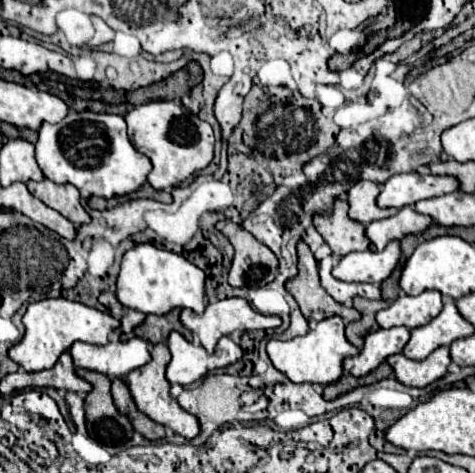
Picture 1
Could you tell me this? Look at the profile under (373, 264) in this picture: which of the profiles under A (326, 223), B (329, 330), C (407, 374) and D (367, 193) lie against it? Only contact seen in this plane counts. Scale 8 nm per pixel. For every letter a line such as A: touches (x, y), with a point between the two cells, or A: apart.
A: touches (354, 251)
B: apart
C: apart
D: apart

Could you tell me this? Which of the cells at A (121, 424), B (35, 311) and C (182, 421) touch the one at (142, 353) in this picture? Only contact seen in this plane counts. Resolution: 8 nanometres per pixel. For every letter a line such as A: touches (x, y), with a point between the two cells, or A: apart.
A: touches (95, 371)
B: touches (87, 342)
C: touches (142, 365)

